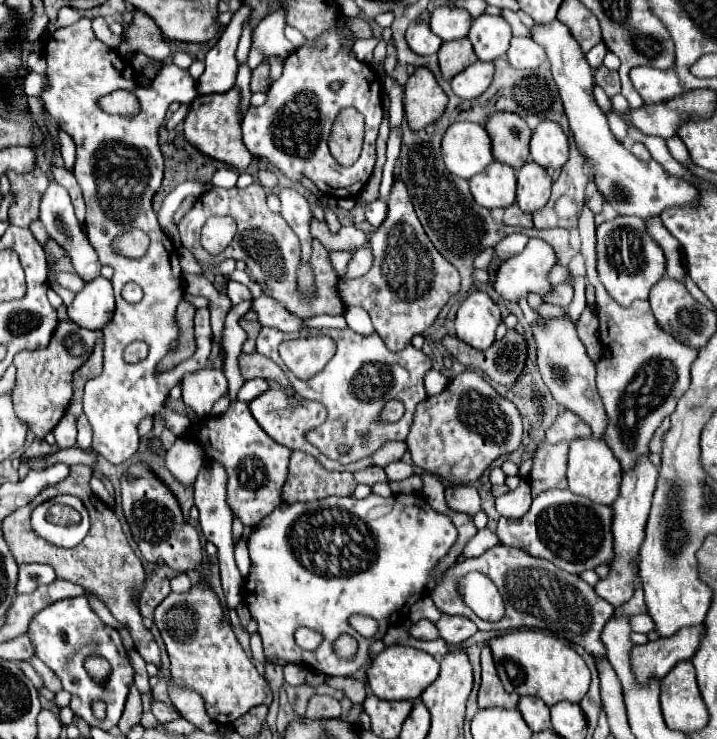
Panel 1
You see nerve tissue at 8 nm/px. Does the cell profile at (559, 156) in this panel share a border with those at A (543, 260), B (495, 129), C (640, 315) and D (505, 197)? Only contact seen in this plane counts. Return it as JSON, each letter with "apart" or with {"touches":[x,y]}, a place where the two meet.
{"A":"apart","B":{"touches":[529,145]},"C":"apart","D":"apart"}

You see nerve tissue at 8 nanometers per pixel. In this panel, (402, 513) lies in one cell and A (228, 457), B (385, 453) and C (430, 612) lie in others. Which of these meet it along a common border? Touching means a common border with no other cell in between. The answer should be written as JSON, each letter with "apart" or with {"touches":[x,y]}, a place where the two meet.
{"A":{"touches":[268,514]},"B":"apart","C":{"touches":[411,607]}}

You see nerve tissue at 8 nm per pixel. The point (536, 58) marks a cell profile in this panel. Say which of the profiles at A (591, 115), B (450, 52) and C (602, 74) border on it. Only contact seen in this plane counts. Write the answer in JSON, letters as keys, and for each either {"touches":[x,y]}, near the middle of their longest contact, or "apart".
{"A":{"touches":[541,46]},"B":"apart","C":"apart"}

